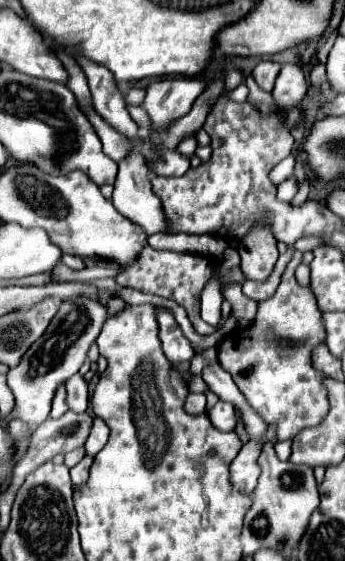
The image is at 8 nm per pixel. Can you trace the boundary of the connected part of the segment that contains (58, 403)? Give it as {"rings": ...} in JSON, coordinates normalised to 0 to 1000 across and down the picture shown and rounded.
{"rings":[[[177,686],[177,690],[165,693],[165,701],[159,701],[159,711],[154,711],[148,743],[165,747],[165,743],[177,743],[188,733],[194,733],[194,725],[188,725],[188,686]]]}

